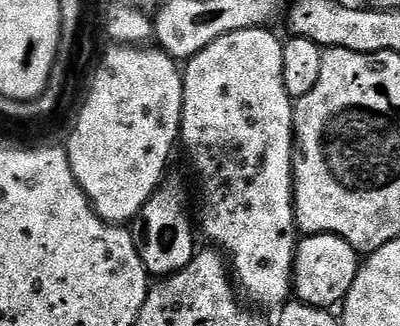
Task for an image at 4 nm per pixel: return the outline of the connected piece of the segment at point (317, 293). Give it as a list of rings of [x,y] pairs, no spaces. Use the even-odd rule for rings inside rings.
[[[308,234],[298,243],[294,257],[294,288],[297,301],[315,306],[321,310],[330,310],[345,302],[352,280],[360,265],[358,251],[335,234]],[[335,305],[335,306],[334,306]]]

